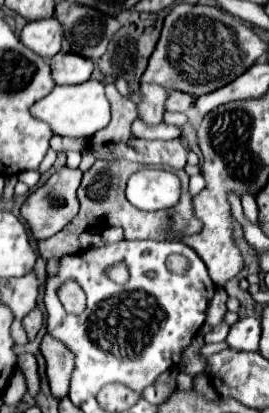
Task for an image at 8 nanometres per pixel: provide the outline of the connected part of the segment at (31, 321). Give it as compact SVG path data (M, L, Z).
M35 308L33 312L29 312L29 314L23 318L23 328L25 328L27 336L29 336L29 342L35 338L35 334L37 334L39 328L41 328L41 324L43 324L43 318L41 318L41 314L39 314L39 308Z

